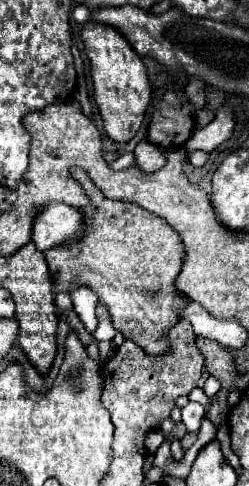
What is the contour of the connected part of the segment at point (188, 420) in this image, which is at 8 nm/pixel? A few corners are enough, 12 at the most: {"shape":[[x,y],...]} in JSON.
{"shape":[[188,402],[182,408],[186,432],[196,432],[206,410],[202,404]]}

